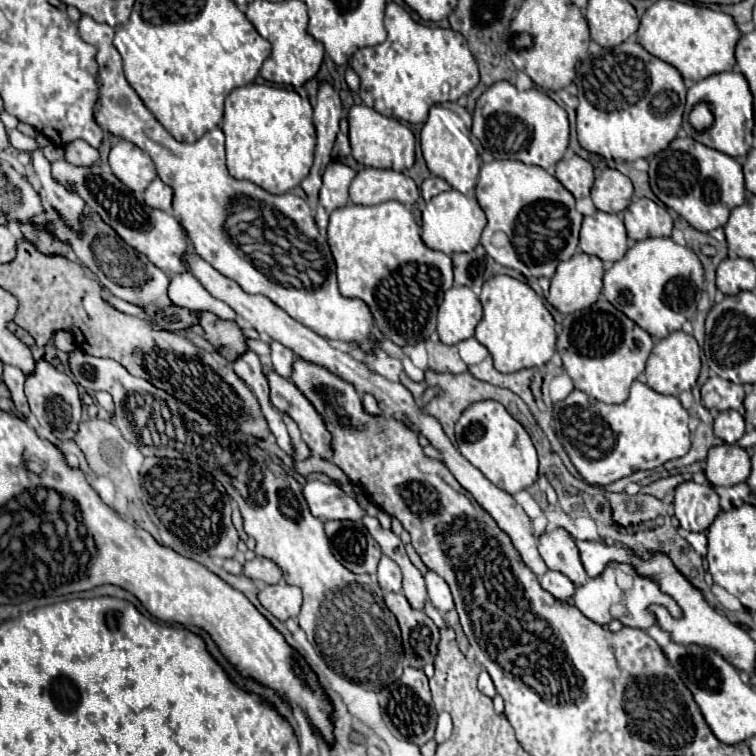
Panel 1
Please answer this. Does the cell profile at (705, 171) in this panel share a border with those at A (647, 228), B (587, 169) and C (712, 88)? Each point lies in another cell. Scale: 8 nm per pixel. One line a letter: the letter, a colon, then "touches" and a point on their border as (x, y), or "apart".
A: touches (665, 206)
B: apart
C: touches (710, 147)

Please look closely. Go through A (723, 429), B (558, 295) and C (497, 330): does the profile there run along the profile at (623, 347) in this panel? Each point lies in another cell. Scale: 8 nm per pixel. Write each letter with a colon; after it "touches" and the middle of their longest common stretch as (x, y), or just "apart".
A: apart
B: touches (584, 308)
C: touches (556, 338)

